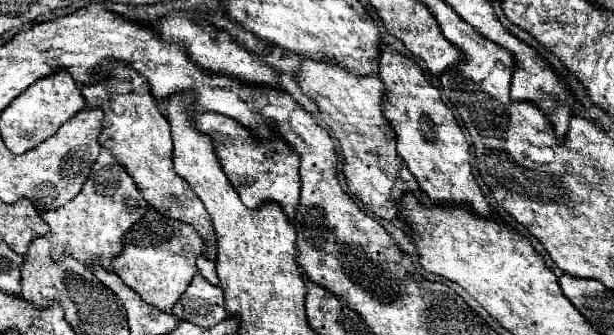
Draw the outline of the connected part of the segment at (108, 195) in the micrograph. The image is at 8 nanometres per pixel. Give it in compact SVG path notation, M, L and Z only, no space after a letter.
M103 148L81 192L57 210L41 210L39 216L49 224L51 256L55 260L59 260L63 252L67 252L83 264L99 258L109 268L111 258L121 252L123 234L137 220L141 220L147 210L149 204L145 202L145 198L141 198L141 192L137 190L137 184L131 182L125 166L119 166L115 154Z

